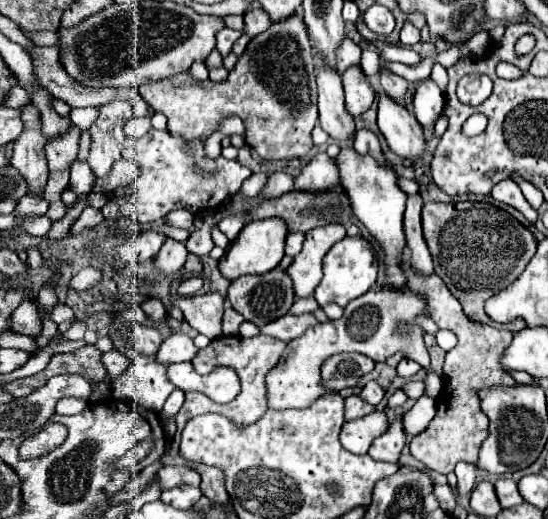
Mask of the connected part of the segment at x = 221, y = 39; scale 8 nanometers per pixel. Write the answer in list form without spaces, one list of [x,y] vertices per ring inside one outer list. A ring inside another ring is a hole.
[[[231,28],[219,30],[219,34],[217,34],[217,48],[219,48],[221,56],[225,56],[225,54],[231,52],[231,46],[233,46],[233,42],[235,42],[239,36],[241,36],[239,30],[231,30]]]

